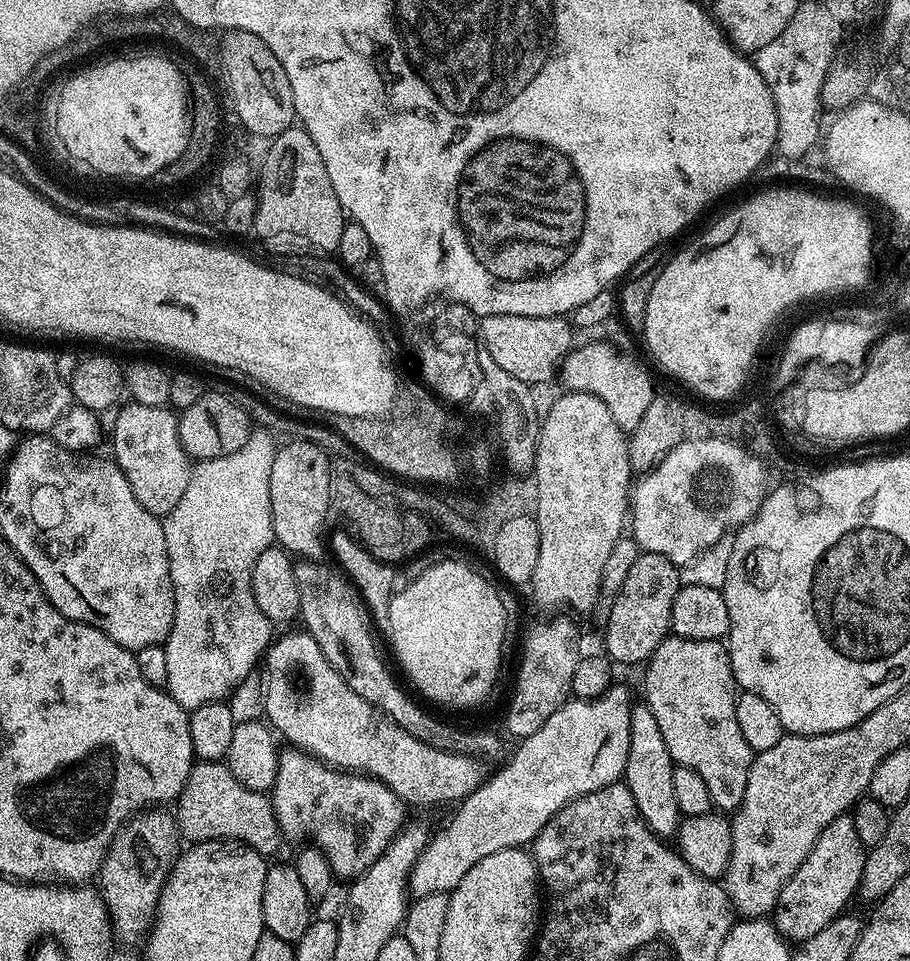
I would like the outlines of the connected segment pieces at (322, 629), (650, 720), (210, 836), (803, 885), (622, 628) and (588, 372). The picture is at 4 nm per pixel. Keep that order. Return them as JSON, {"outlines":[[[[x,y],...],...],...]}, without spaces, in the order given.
{"outlines":[[[[304,562],[296,570],[296,580],[301,586],[299,619],[304,620],[303,631],[312,636],[314,642],[318,642],[318,650],[326,654],[326,662],[330,662],[330,666],[338,670],[346,686],[350,686],[350,690],[354,690],[358,698],[366,698],[366,702],[370,702],[398,727],[422,743],[443,752],[469,756],[471,760],[477,760],[481,766],[499,765],[509,755],[510,744],[509,748],[507,744],[509,741],[499,731],[487,732],[486,729],[480,728],[477,732],[467,732],[464,728],[443,724],[442,721],[435,720],[430,713],[423,712],[396,685],[396,680],[388,673],[383,658],[376,653],[376,640],[372,637],[373,621],[351,580],[345,578],[339,571],[336,573],[328,568],[316,567],[320,566]]],[[[644,702],[637,703],[632,710],[630,754],[626,754],[622,780],[627,784],[630,794],[634,794],[634,802],[648,829],[659,838],[675,837],[682,817],[678,802],[674,799],[674,765],[670,750],[666,750],[666,741],[662,739],[662,730],[658,730],[658,721]]],[[[215,760],[193,763],[175,808],[176,826],[185,841],[238,840],[265,858],[272,858],[280,848],[282,833],[271,799],[263,792],[242,786],[227,763]]],[[[851,815],[834,818],[834,822],[818,834],[818,842],[814,842],[810,854],[806,854],[802,866],[798,866],[782,886],[774,909],[774,923],[781,936],[790,942],[803,942],[814,938],[822,926],[830,926],[830,922],[847,909],[844,907],[851,902],[852,895],[857,895],[865,855],[866,849],[858,838],[858,830],[854,830]]],[[[641,551],[638,562],[630,566],[622,590],[611,597],[608,625],[604,628],[604,648],[609,660],[620,664],[643,665],[653,650],[670,634],[674,598],[682,586],[682,572],[662,554]]],[[[588,344],[579,348],[573,349],[562,365],[563,387],[574,392],[594,394],[594,398],[606,402],[606,410],[614,414],[614,422],[618,422],[625,434],[631,434],[642,421],[654,395],[647,370],[638,361],[623,356],[612,344]]]]}

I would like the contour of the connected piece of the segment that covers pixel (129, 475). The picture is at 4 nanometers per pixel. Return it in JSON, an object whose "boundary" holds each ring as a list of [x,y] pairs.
{"boundary":[[[135,402],[126,404],[115,413],[111,455],[122,474],[126,474],[126,482],[130,482],[134,498],[138,498],[138,502],[142,502],[150,514],[163,518],[171,514],[181,501],[190,483],[194,464],[182,446],[178,416],[171,407],[142,406]]]}

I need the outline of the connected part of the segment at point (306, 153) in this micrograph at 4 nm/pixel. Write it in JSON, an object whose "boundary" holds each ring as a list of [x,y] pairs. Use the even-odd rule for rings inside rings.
{"boundary":[[[302,126],[287,128],[281,136],[271,141],[268,153],[264,156],[260,168],[258,164],[258,183],[254,188],[256,197],[255,235],[276,236],[285,232],[288,236],[301,236],[308,244],[313,244],[320,254],[335,254],[338,241],[346,223],[344,207],[338,202],[338,194],[334,194],[334,186],[330,186],[330,174],[326,174],[326,166],[322,162],[322,154],[318,154],[318,146],[314,146],[314,138]]]}

